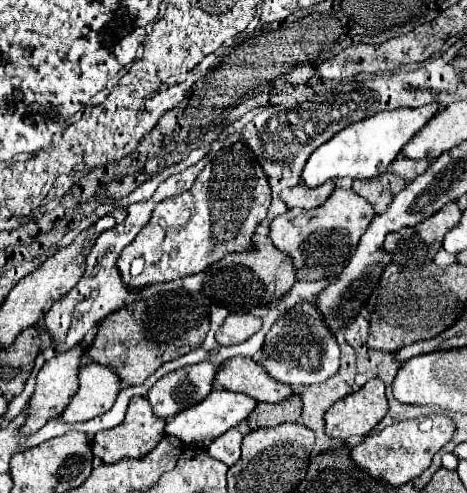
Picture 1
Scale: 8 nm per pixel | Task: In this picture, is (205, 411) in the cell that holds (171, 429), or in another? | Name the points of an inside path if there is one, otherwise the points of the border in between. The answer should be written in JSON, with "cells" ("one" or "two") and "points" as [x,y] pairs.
{"cells":"one","points":[[185,426]]}

